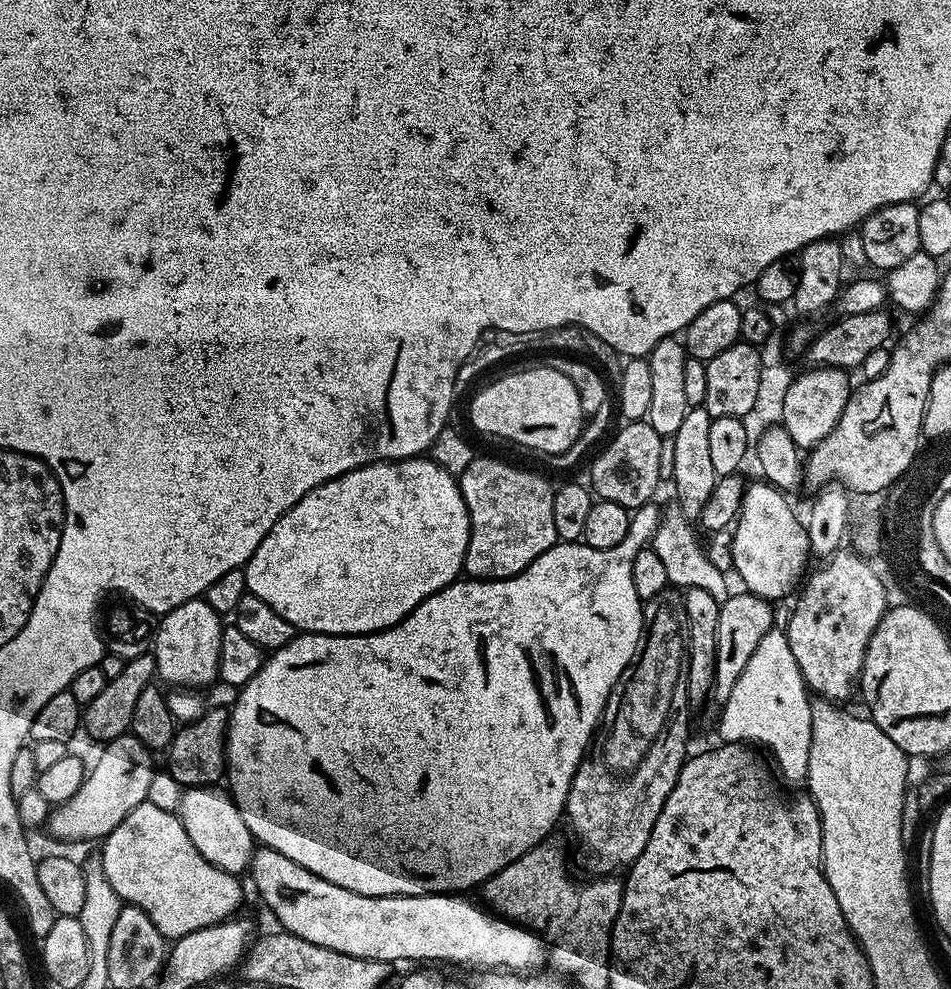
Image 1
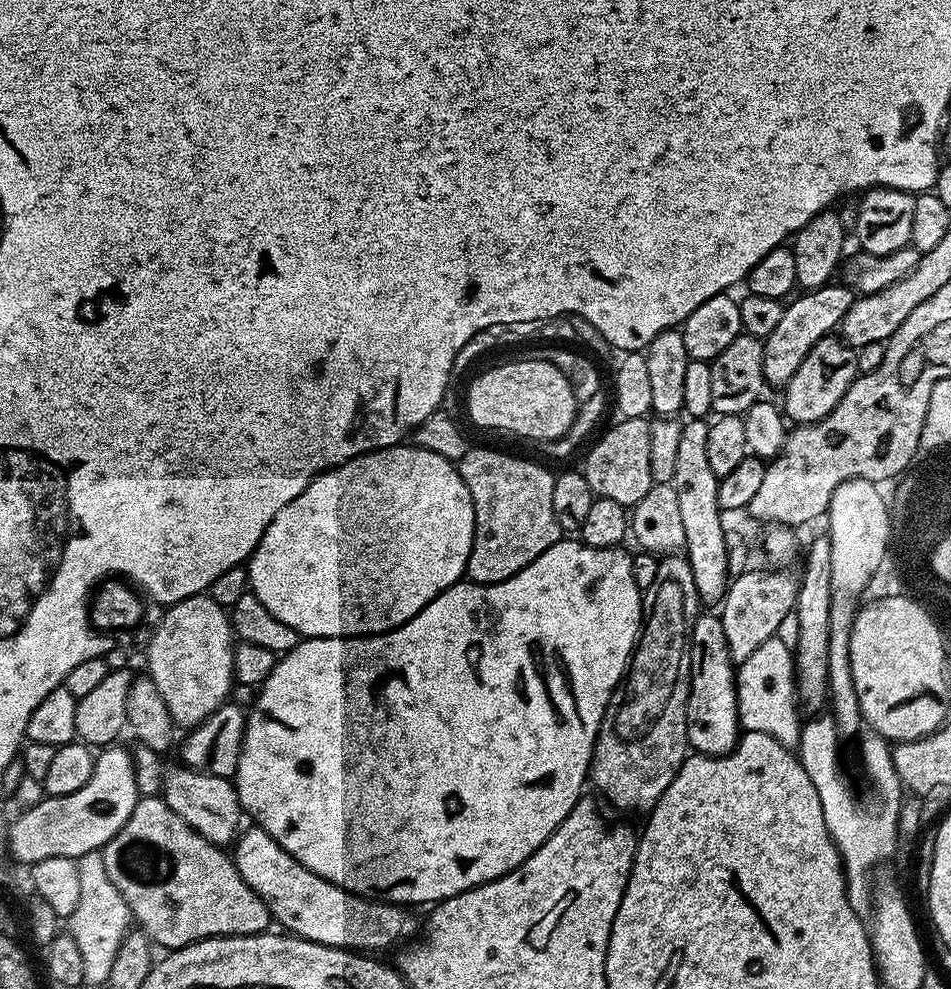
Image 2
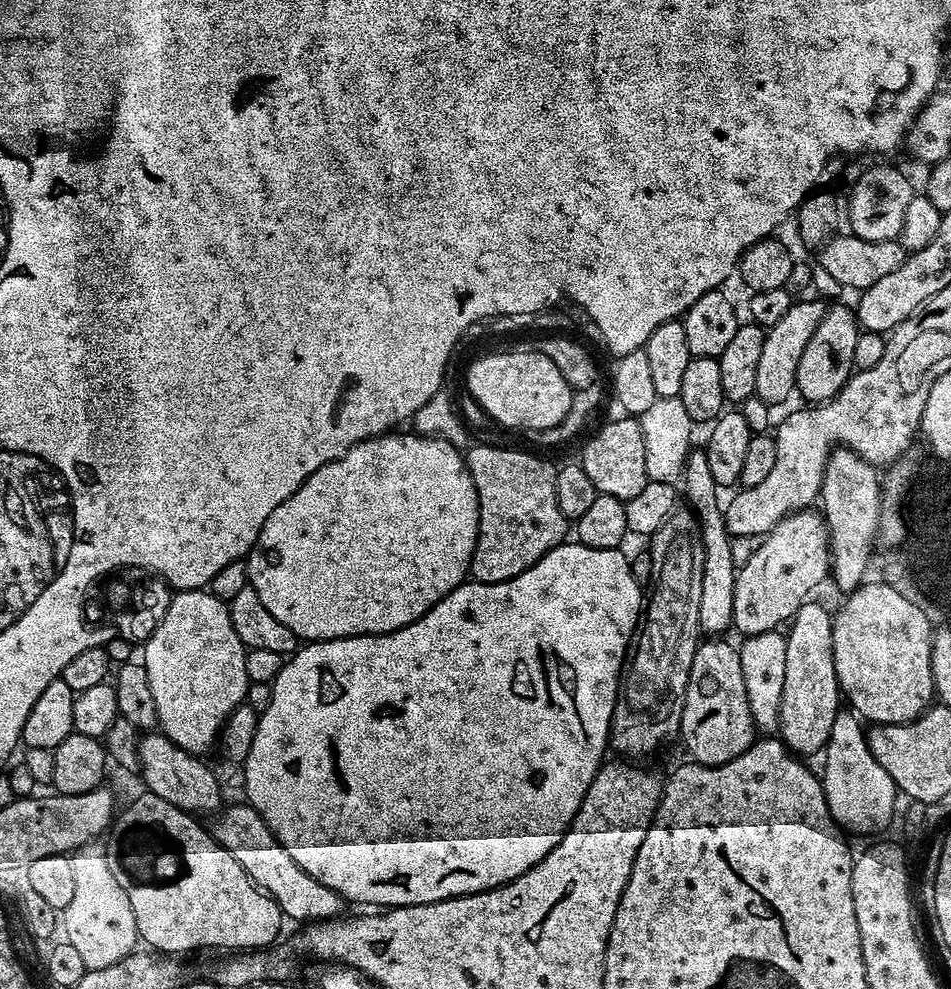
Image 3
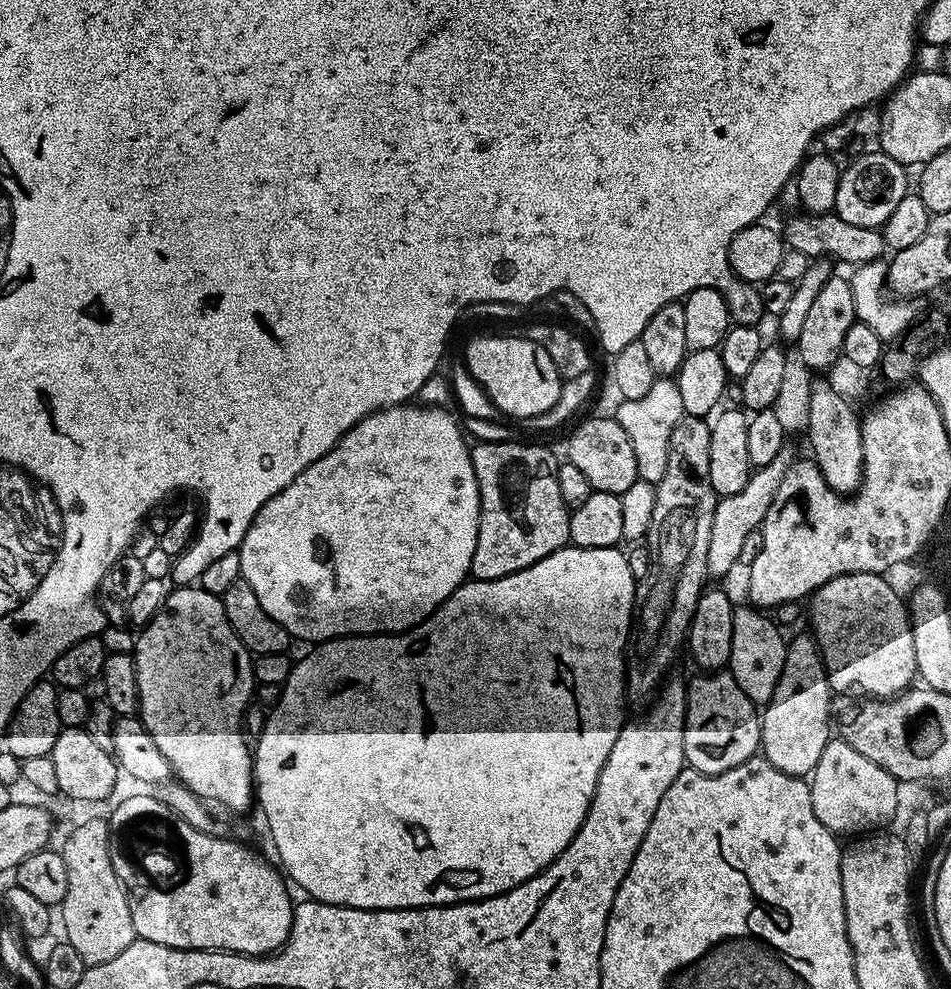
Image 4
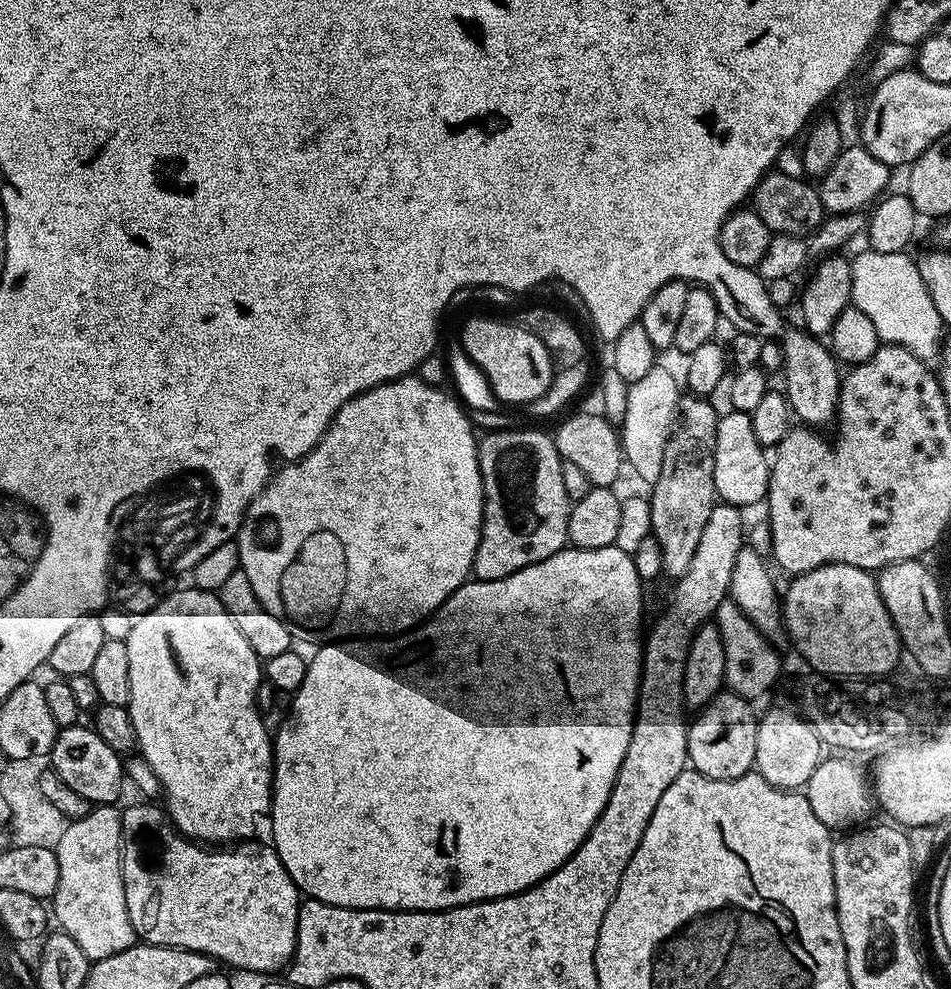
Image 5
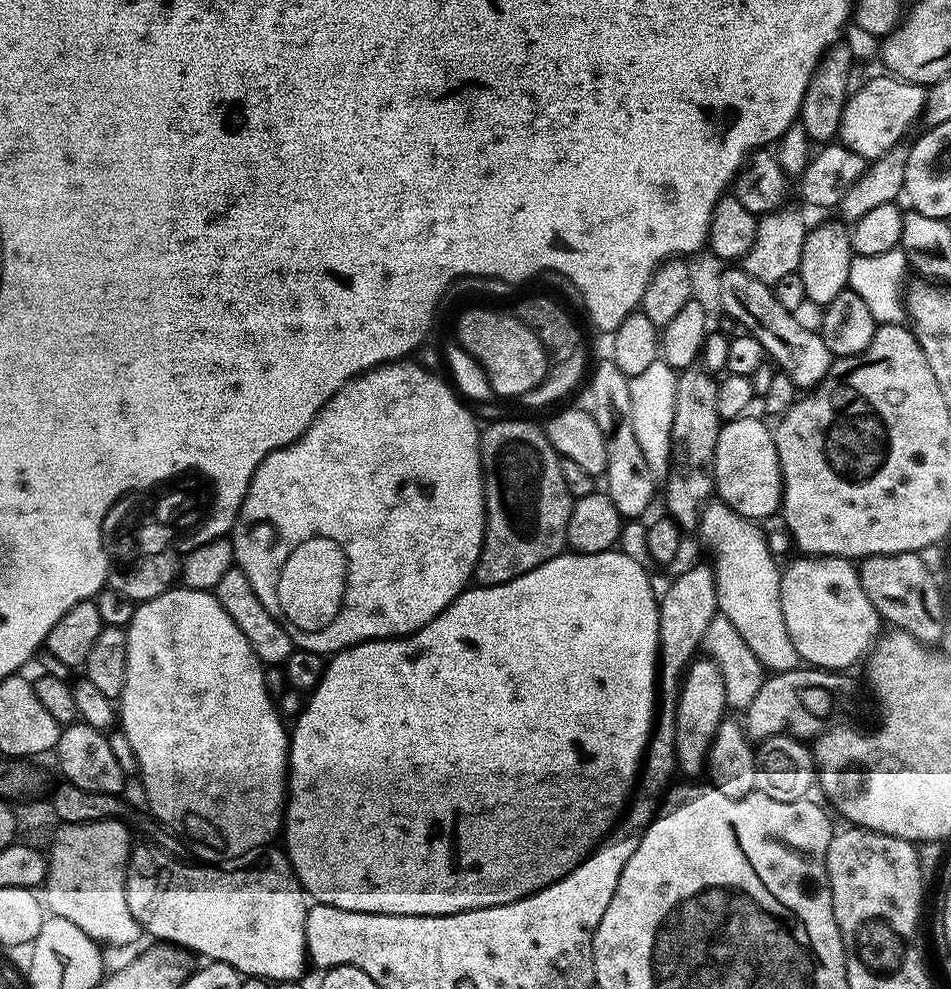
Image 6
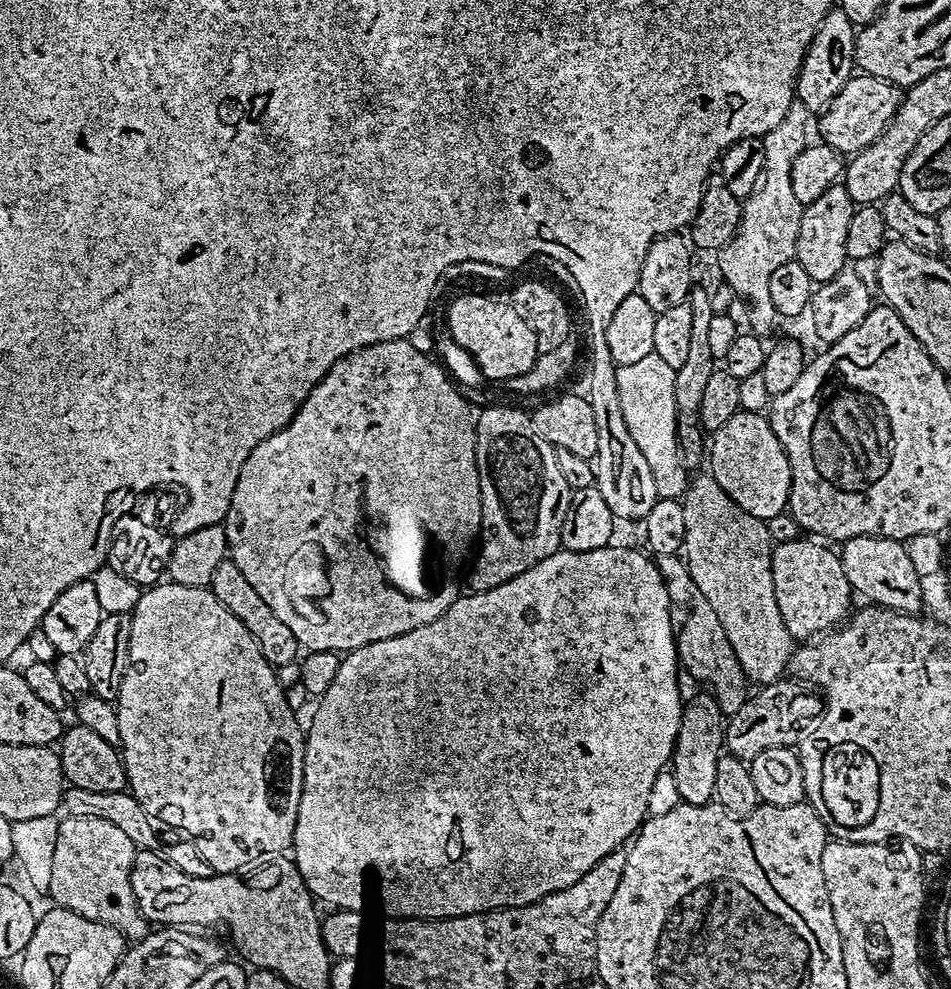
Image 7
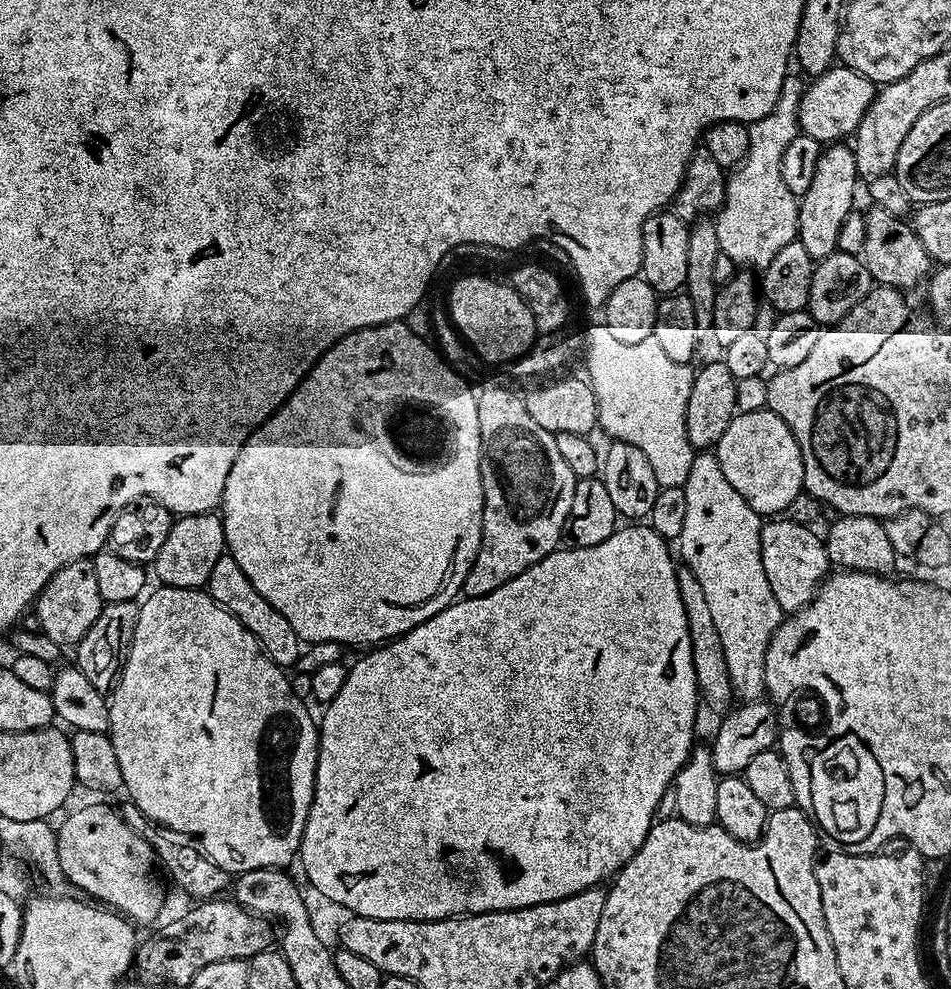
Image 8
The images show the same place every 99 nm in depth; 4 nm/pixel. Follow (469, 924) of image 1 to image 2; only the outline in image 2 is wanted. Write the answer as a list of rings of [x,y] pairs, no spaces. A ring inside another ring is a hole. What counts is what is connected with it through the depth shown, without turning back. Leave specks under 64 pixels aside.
[[[245,827],[235,841],[234,863],[240,877],[270,906],[271,919],[281,929],[304,940],[353,950],[388,948],[403,934],[403,911],[397,905],[358,896],[323,880],[298,863],[266,829],[251,827]]]

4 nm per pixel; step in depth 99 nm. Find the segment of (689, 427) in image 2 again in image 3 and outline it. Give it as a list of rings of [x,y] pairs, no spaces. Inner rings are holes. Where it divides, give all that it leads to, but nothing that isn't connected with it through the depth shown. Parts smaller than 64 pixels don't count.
[[[693,450],[688,454],[688,461],[684,463],[684,479],[682,481],[682,496],[686,501],[687,507],[696,513],[696,518],[700,522],[700,537],[702,538],[702,546],[704,547],[704,561],[702,562],[702,595],[698,601],[698,622],[700,623],[701,633],[707,634],[709,637],[716,638],[724,631],[732,628],[732,615],[734,614],[734,582],[738,565],[734,562],[733,556],[730,554],[730,546],[732,545],[732,537],[728,534],[728,528],[724,522],[724,508],[722,500],[716,497],[718,485],[714,482],[714,474],[710,474],[710,462],[708,461],[708,453],[704,450]]]

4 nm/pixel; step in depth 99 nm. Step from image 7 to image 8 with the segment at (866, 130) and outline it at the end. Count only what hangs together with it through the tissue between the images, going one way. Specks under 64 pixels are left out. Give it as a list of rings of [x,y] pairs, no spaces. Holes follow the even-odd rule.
[[[843,66],[829,68],[821,76],[815,77],[802,94],[797,114],[799,131],[803,135],[819,140],[824,146],[847,141],[862,122],[877,91],[877,85],[873,84],[870,78],[858,74],[852,68]]]

